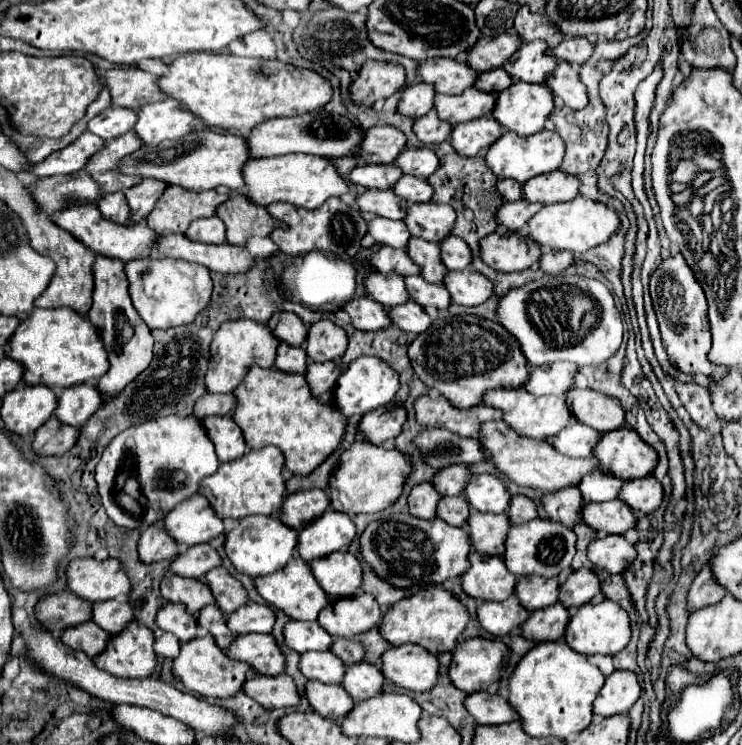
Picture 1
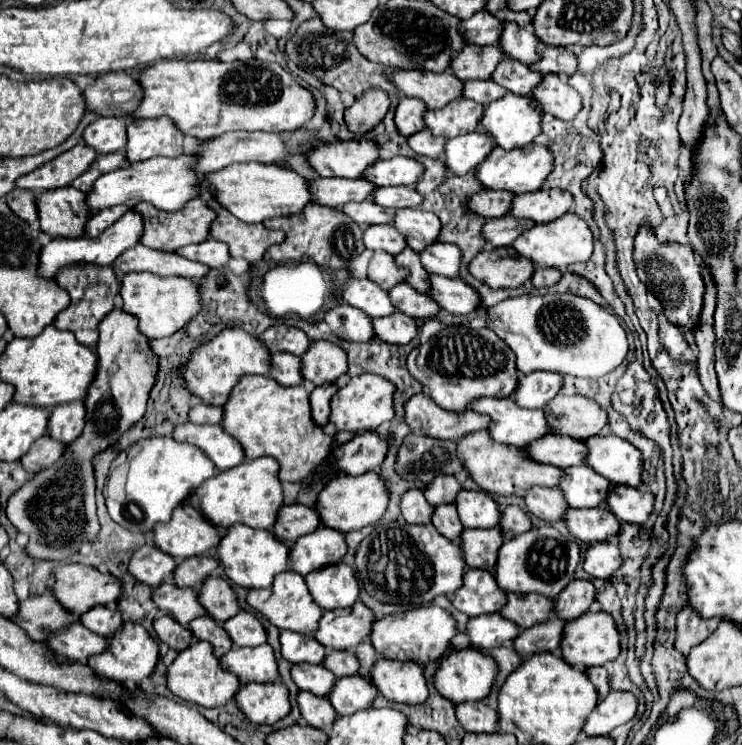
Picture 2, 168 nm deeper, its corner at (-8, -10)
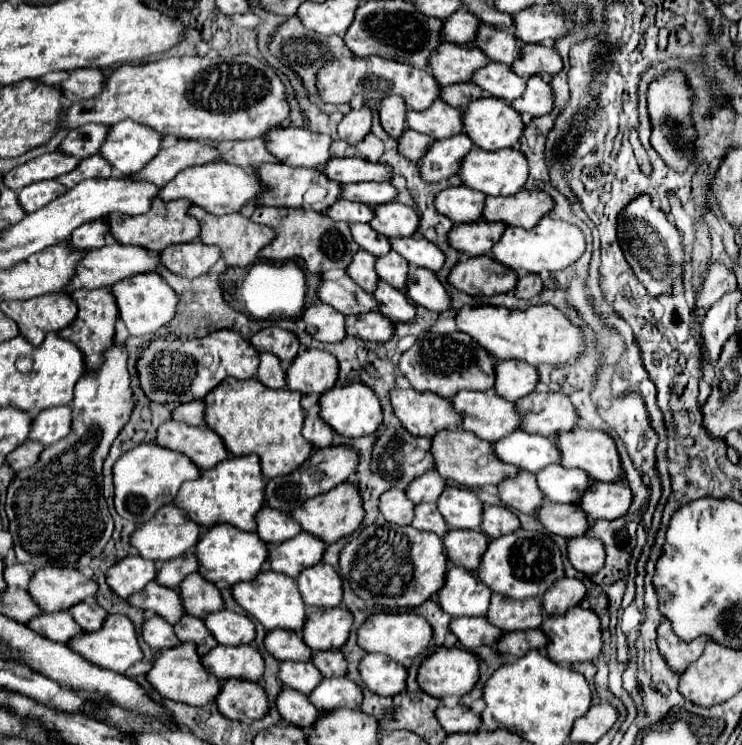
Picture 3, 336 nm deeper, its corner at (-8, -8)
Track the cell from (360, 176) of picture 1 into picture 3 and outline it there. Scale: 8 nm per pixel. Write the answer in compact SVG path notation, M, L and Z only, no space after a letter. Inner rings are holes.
M282 163L274 165L262 165L256 173L260 173L260 179L264 185L268 185L268 191L258 199L258 205L272 205L272 207L302 207L302 209L314 209L324 213L332 203L340 199L342 185L338 181L330 181L324 177L320 169L298 169L288 167Z

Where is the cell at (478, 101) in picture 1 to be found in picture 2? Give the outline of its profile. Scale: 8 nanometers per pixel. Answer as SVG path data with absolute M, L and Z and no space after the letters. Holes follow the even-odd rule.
M462 97L462 99L454 99L442 109L426 111L424 123L432 131L432 135L452 139L476 131L480 123L480 115L484 115L484 107L480 103L472 103Z

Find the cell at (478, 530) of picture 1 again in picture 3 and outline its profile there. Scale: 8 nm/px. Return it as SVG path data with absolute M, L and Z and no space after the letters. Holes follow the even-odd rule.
M450 531L444 537L448 561L468 571L476 571L476 561L480 561L480 553L488 549L488 541L490 539L480 531Z

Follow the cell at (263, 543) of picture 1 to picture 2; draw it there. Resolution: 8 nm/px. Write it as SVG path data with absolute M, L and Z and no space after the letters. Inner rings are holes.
M232 525L226 529L226 535L220 539L218 547L216 547L216 555L218 555L218 561L224 565L224 573L226 577L240 585L240 587L246 587L246 589L258 589L258 587L270 587L272 585L272 579L274 575L278 575L280 571L288 569L288 547L278 541L270 531L266 529L256 529L252 531L250 527L244 527L244 525Z

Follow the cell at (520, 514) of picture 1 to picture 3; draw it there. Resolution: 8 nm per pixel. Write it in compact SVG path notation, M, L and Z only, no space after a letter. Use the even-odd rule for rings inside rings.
M504 505L500 507L486 507L484 509L484 523L482 531L490 537L502 537L504 533L514 533L520 527L520 519Z

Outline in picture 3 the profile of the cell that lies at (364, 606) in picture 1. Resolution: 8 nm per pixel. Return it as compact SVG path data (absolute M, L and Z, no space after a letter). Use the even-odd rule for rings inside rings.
M344 605L332 609L308 609L302 629L304 643L314 651L338 651L350 637L354 617Z

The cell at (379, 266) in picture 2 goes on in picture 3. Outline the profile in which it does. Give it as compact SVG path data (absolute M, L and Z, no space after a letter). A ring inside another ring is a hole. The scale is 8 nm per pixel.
M360 249L356 255L354 255L354 261L352 265L348 267L348 275L368 293L374 293L376 291L376 285L378 285L378 277L376 277L376 257L372 257L372 253Z

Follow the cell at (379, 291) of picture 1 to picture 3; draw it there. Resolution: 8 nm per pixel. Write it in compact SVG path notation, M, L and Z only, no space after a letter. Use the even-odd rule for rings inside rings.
M331 269L325 273L330 279L326 279L318 289L322 303L332 305L336 311L344 315L362 315L376 311L374 295L364 293L364 289L360 289L360 285L350 281L350 277L343 277L347 275L345 269Z

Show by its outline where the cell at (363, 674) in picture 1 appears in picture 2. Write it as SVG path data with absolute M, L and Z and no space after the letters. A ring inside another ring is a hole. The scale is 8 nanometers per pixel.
M350 675L334 683L332 691L328 693L328 701L338 715L352 715L360 709L368 709L376 695L378 691L372 687L372 681L360 675Z

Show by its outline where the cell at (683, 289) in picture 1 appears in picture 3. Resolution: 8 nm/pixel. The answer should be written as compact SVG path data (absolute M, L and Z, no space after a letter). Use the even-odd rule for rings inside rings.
M640 195L636 197L620 215L618 221L618 241L620 247L634 269L638 281L646 287L646 291L654 297L666 295L672 289L674 277L684 273L686 265L686 253L684 253L684 243L674 225L670 225L660 209L652 207L650 197Z

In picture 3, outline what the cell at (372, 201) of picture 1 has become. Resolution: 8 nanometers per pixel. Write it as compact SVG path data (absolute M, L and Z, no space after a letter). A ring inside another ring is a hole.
M336 201L336 205L332 205L326 211L328 217L332 217L334 221L348 221L352 223L370 223L372 221L372 207L364 205L364 203L356 203L356 201Z

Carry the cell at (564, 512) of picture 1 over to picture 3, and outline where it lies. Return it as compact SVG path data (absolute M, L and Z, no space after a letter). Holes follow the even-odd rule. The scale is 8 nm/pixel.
M520 471L514 479L504 481L500 487L500 499L506 507L534 515L536 509L544 503L540 497L540 489L536 489L536 475L528 471Z

